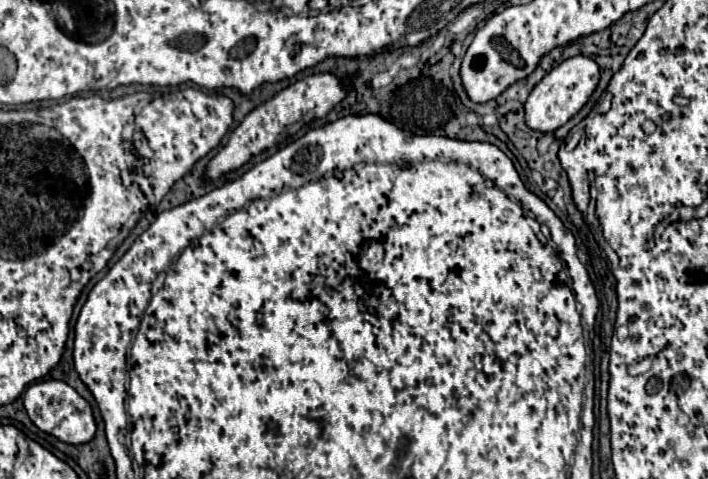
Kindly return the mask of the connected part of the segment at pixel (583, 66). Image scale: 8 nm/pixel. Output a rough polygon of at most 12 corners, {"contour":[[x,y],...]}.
{"contour":[[562,61],[528,95],[526,125],[556,131],[586,105],[598,65]]}

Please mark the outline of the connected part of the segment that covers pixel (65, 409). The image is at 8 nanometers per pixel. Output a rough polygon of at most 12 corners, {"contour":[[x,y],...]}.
{"contour":[[64,381],[28,385],[24,409],[60,441],[96,435],[90,403]]}

